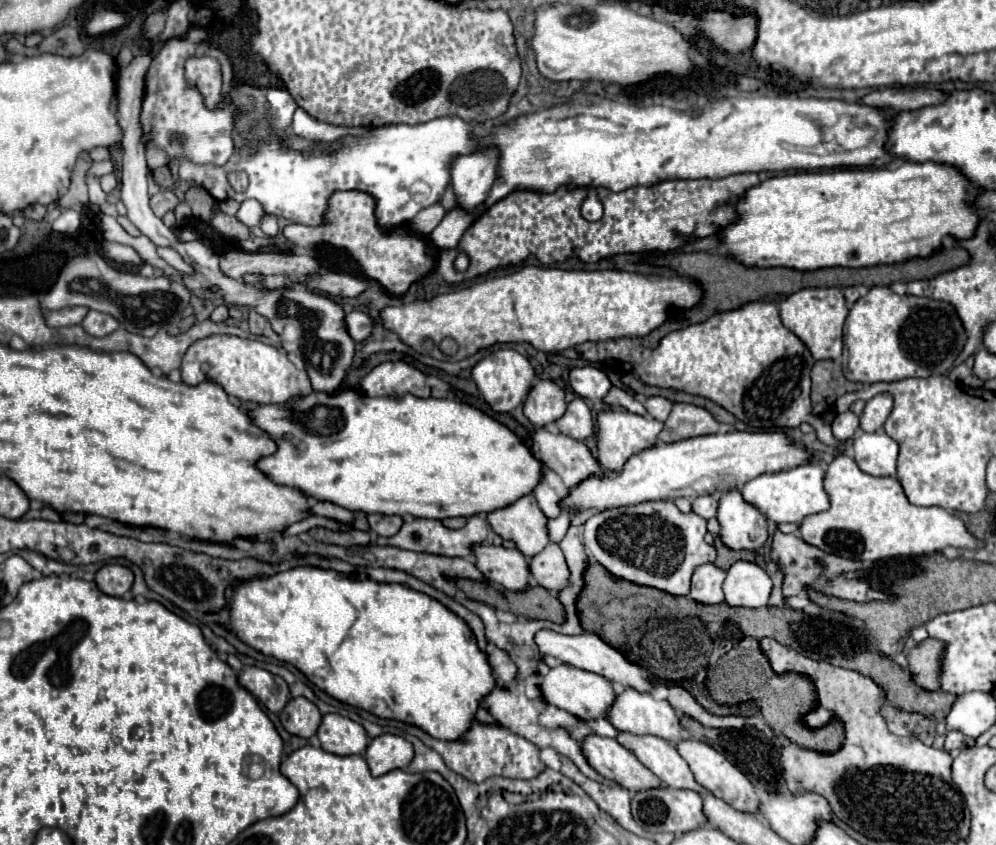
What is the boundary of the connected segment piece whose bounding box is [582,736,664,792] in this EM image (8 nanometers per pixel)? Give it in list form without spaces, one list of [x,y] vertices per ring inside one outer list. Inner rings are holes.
[[[588,736],[582,750],[590,766],[594,766],[604,778],[624,786],[630,792],[664,786],[652,770],[644,768],[644,764],[640,764],[640,760],[636,760],[636,756],[614,738]]]

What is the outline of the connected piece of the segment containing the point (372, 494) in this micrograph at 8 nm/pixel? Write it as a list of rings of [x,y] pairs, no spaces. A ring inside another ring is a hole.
[[[342,390],[336,394],[324,394],[324,392],[312,392],[308,396],[300,396],[296,400],[288,400],[284,404],[266,404],[256,408],[254,412],[254,424],[268,432],[276,444],[278,452],[260,460],[258,468],[272,478],[276,484],[286,484],[292,488],[302,490],[308,496],[314,496],[318,500],[330,500],[342,508],[348,508],[352,512],[366,512],[366,514],[398,514],[398,516],[414,516],[414,518],[432,518],[432,520],[444,520],[444,518],[456,518],[456,516],[476,516],[476,514],[488,514],[496,508],[506,508],[508,504],[514,504],[520,500],[520,496],[528,496],[534,492],[534,488],[540,484],[544,476],[544,464],[530,452],[530,448],[504,424],[496,422],[494,418],[486,416],[482,410],[472,408],[464,402],[454,400],[438,400],[438,398],[418,398],[412,394],[406,394],[402,400],[396,402],[396,398],[368,398],[356,390]]]

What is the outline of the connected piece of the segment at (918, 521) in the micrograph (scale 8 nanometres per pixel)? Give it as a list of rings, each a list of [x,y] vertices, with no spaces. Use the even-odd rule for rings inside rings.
[[[848,456],[834,458],[828,464],[826,474],[824,474],[824,490],[830,498],[830,508],[824,512],[806,516],[798,528],[798,534],[804,542],[808,542],[824,552],[830,552],[830,554],[836,554],[842,558],[850,558],[850,560],[882,560],[882,558],[892,558],[892,556],[928,554],[928,552],[942,550],[944,546],[954,546],[954,548],[980,546],[980,542],[968,534],[968,530],[964,528],[964,522],[960,518],[946,512],[944,508],[936,508],[936,506],[920,508],[920,506],[908,504],[908,500],[900,488],[900,482],[896,478],[868,476]]]

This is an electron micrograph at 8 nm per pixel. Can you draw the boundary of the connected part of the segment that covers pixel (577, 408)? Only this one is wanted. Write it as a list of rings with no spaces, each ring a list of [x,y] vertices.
[[[574,398],[568,404],[566,414],[556,422],[556,426],[564,436],[570,436],[574,440],[584,440],[596,432],[590,408],[582,398]]]

